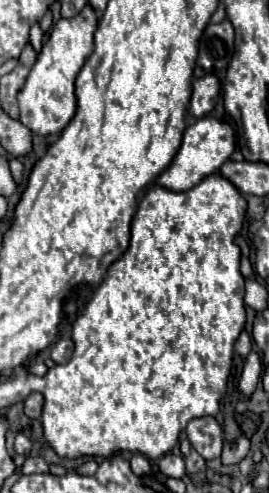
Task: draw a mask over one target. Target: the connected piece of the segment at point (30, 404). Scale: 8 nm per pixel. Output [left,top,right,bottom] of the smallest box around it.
[24,393,44,419]

